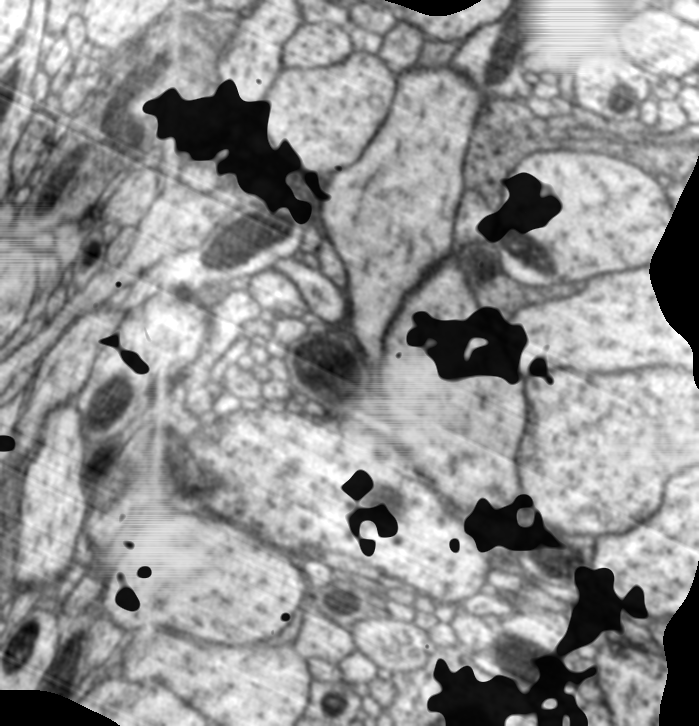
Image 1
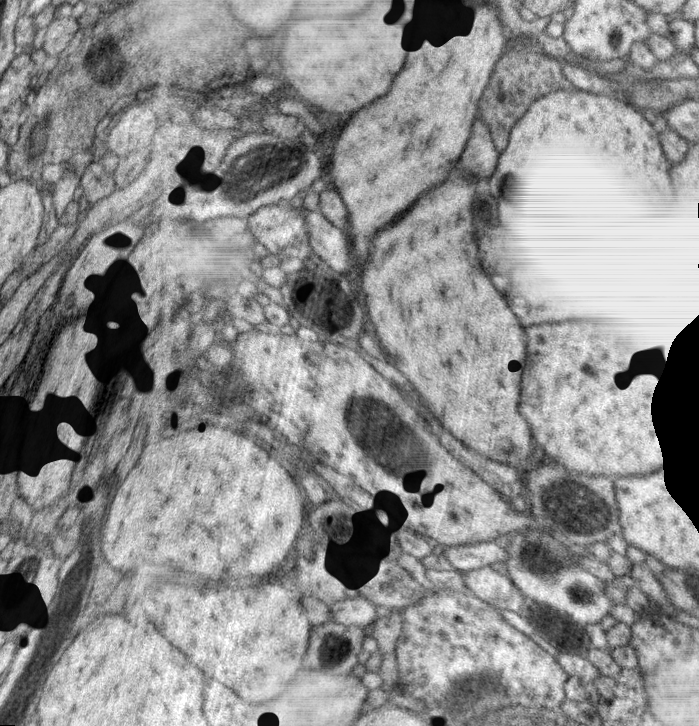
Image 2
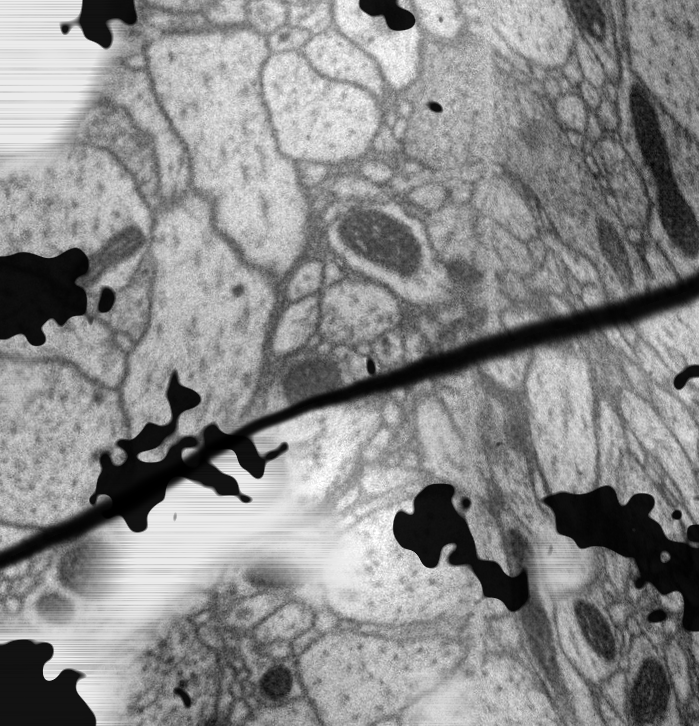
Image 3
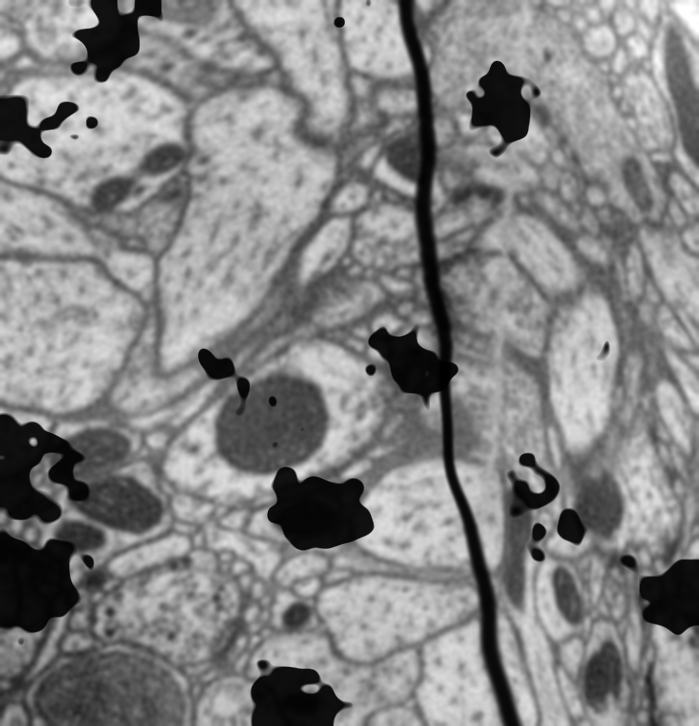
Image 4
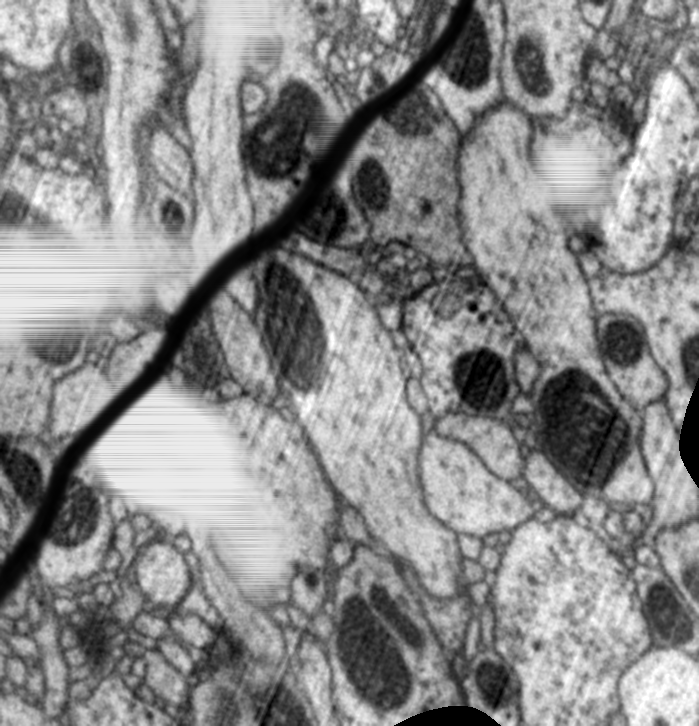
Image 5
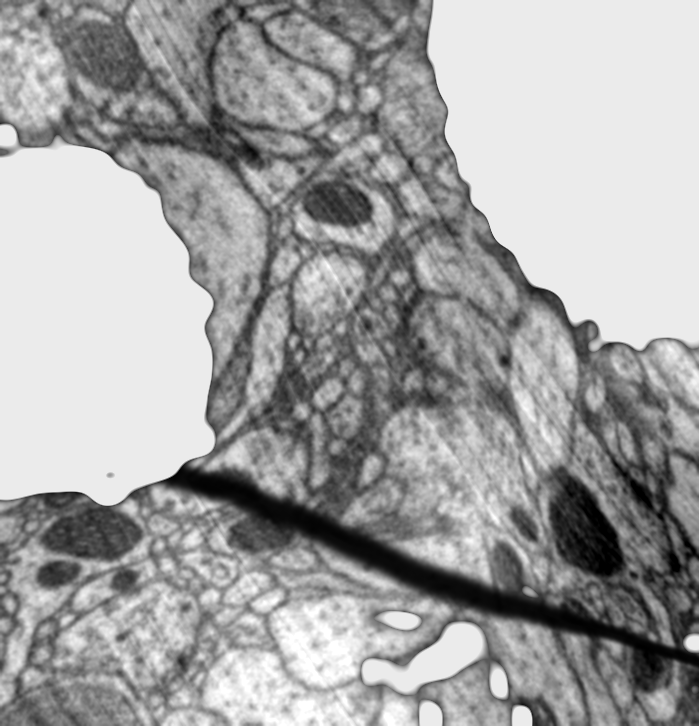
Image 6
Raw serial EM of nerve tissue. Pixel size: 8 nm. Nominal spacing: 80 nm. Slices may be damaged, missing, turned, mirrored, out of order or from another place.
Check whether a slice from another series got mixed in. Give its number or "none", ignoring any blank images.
5

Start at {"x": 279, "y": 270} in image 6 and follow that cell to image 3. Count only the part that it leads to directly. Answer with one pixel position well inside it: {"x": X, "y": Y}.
{"x": 307, "y": 277}

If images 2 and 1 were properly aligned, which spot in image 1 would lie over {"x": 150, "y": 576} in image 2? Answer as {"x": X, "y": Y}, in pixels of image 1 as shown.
{"x": 158, "y": 635}

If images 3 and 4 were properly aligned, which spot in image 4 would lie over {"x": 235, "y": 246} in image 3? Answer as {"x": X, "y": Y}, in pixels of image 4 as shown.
{"x": 298, "y": 155}

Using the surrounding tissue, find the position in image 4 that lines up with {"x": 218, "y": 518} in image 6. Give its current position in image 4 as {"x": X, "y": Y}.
{"x": 254, "y": 501}

